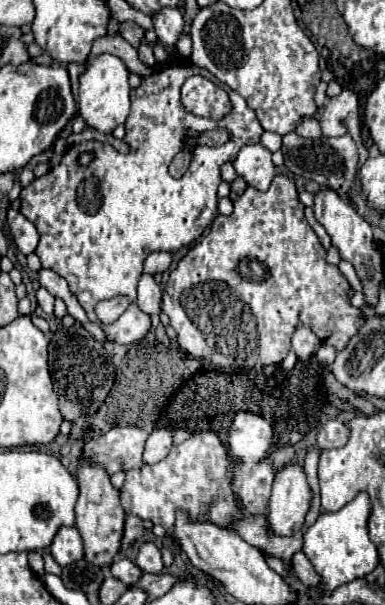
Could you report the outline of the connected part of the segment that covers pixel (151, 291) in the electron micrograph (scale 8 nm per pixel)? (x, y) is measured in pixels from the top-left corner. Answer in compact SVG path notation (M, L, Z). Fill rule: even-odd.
M142 275L140 277L140 287L138 287L138 307L142 311L146 311L148 315L158 313L160 321L164 327L170 324L168 316L160 309L160 299L162 299L162 291L158 287L158 283L154 281L152 275Z

